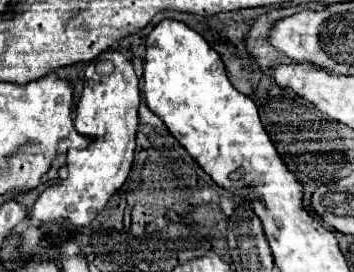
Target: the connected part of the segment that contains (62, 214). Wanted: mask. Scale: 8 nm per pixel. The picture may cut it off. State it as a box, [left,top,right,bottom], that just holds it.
[21,50,139,252]

